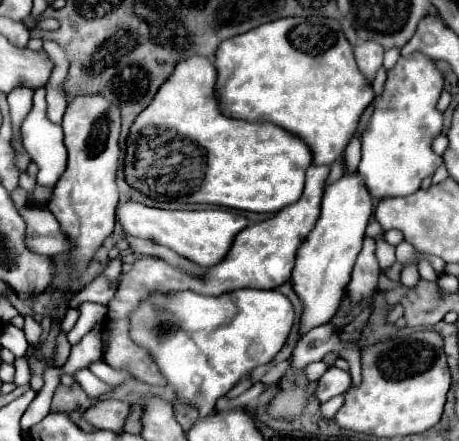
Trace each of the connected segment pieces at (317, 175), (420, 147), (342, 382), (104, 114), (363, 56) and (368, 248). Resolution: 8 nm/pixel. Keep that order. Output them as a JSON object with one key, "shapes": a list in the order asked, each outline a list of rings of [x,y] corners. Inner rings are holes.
{"shapes":[[[[311,165],[307,169],[305,179],[305,191],[303,197],[281,209],[275,217],[255,223],[247,229],[243,229],[235,239],[221,263],[217,267],[209,267],[203,273],[203,293],[201,295],[223,295],[241,287],[257,287],[257,289],[275,289],[289,281],[295,255],[299,245],[305,241],[309,231],[315,227],[321,211],[321,197],[323,197],[323,183],[329,175],[329,167]]],[[[415,51],[399,57],[393,69],[387,71],[383,93],[375,99],[373,115],[361,131],[361,163],[359,173],[365,177],[369,193],[381,197],[405,197],[421,187],[425,177],[431,177],[443,157],[431,149],[433,139],[443,129],[443,113],[437,111],[437,101],[443,91],[443,73],[433,59]]],[[[329,367],[329,371],[319,379],[319,387],[317,387],[317,399],[321,403],[329,401],[335,395],[345,393],[351,387],[351,375],[349,371],[337,369],[337,367]]],[[[77,95],[69,101],[61,126],[69,161],[47,207],[73,243],[71,259],[75,269],[83,269],[115,227],[113,211],[117,209],[119,197],[115,181],[119,167],[121,111],[103,95]]],[[[365,41],[365,43],[359,43],[355,47],[355,59],[357,59],[357,65],[359,69],[363,71],[365,77],[373,79],[375,77],[375,71],[383,65],[383,47],[379,43],[373,43],[373,41]]],[[[365,237],[363,247],[359,251],[359,257],[357,257],[357,263],[353,267],[351,281],[347,285],[347,291],[349,291],[353,303],[359,303],[365,297],[373,295],[373,291],[377,287],[379,273],[381,273],[381,267],[375,259],[375,239]]]]}

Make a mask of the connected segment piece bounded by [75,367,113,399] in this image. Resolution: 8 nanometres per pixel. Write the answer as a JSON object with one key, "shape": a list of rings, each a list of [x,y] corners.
{"shape":[[[85,367],[85,369],[79,369],[75,379],[77,379],[77,383],[85,389],[85,393],[87,393],[89,399],[99,399],[101,395],[105,395],[105,393],[109,393],[109,391],[113,389],[113,385],[103,383],[103,381],[101,381],[99,377],[95,377],[87,367]]]}

